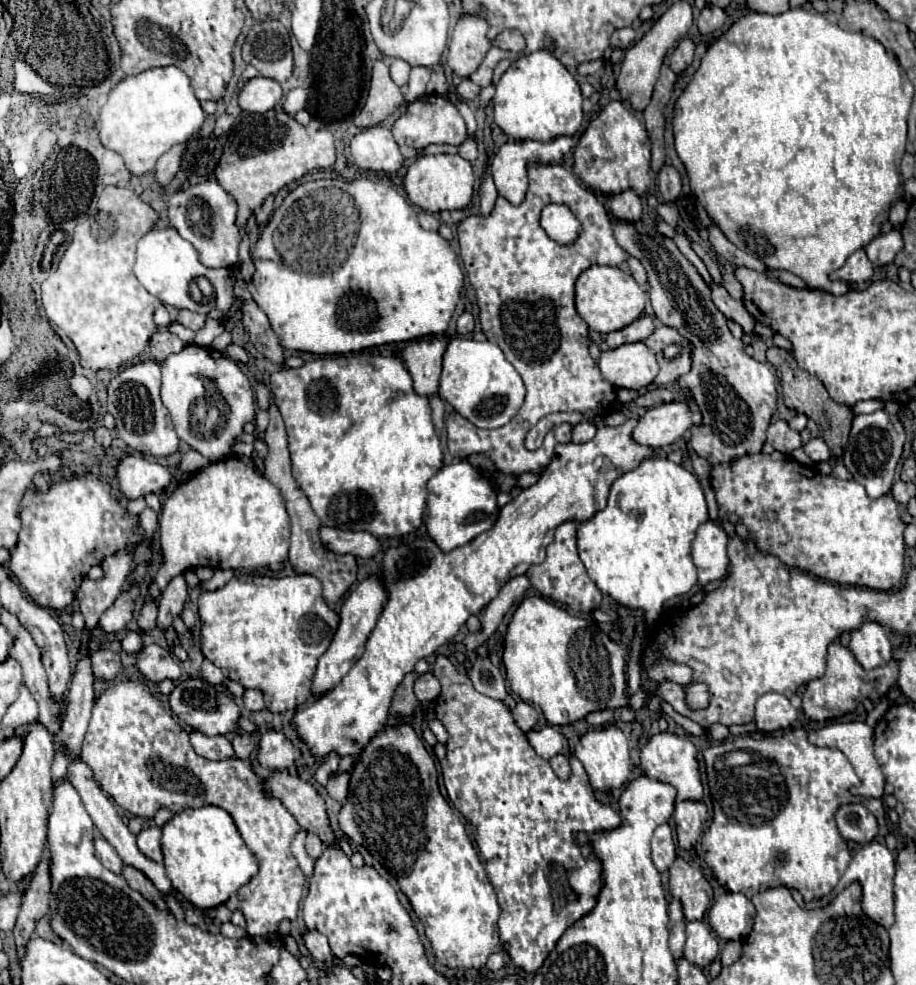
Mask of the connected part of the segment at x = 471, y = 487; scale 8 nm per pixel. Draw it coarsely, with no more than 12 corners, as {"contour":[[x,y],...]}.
{"contour":[[467,459],[428,482],[430,538],[442,552],[498,520],[497,492]]}

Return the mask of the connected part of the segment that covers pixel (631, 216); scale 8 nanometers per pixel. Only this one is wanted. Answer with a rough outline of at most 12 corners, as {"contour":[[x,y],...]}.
{"contour":[[628,188],[606,202],[612,218],[634,222],[640,196]]}

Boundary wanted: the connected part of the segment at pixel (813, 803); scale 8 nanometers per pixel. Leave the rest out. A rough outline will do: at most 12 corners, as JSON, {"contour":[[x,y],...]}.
{"contour":[[802,728],[706,748],[702,838],[748,898],[836,888],[852,858],[842,802],[881,799]]}

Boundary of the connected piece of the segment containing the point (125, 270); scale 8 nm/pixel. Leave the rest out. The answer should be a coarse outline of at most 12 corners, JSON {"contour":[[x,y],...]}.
{"contour":[[106,186],[42,284],[84,368],[116,370],[156,332],[134,276],[160,218]]}

